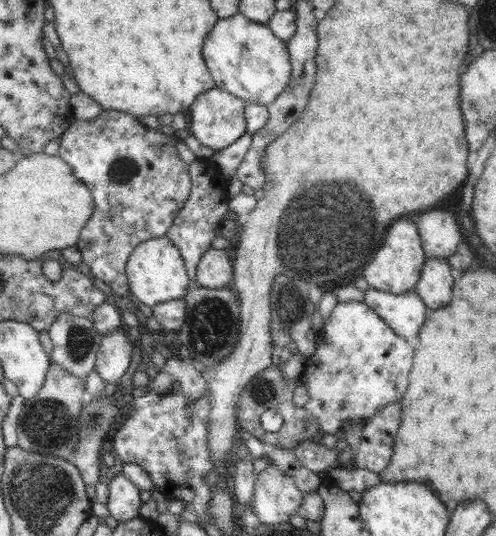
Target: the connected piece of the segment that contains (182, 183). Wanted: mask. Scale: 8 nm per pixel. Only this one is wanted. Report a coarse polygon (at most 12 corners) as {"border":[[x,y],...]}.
{"border":[[75,119],[57,156],[93,195],[75,245],[128,297],[126,264],[189,198],[169,130]]}

